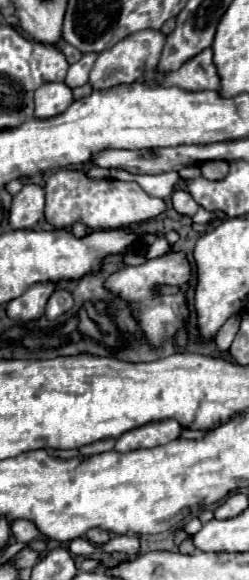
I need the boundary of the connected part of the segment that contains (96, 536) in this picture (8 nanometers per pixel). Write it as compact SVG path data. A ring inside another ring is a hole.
M95 527L95 529L89 529L85 537L87 537L91 543L95 543L95 545L103 545L103 543L107 543L107 541L111 539L111 533L105 531L105 529Z

